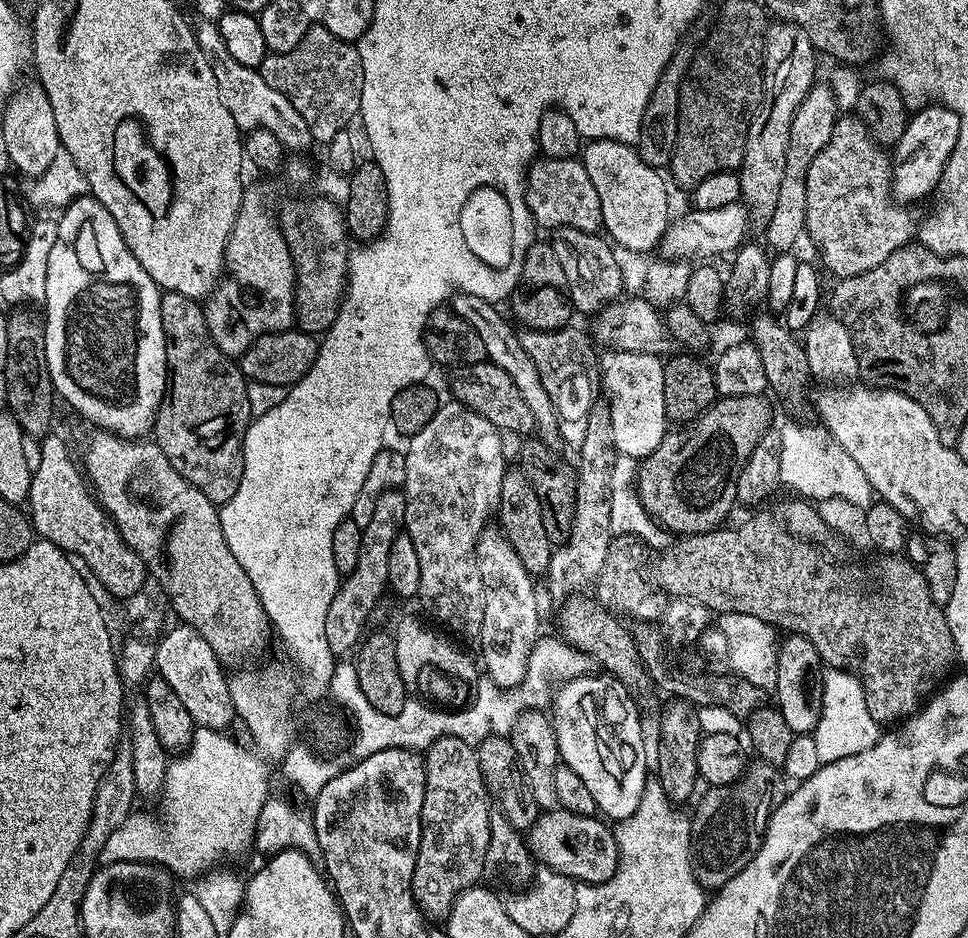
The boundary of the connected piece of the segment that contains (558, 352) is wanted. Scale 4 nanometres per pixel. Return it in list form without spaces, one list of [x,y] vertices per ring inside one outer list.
[[[565,326],[556,332],[533,332],[524,330],[519,333],[522,348],[538,366],[538,378],[542,378],[542,386],[546,386],[546,394],[550,394],[550,402],[554,402],[554,410],[558,418],[558,430],[561,441],[569,444],[572,450],[579,450],[586,438],[586,426],[590,423],[590,410],[596,404],[600,361],[598,348],[593,337],[580,328]]]

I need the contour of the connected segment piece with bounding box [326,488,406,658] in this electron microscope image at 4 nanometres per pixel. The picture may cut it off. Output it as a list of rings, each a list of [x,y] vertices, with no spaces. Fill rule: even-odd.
[[[400,488],[386,489],[374,502],[374,518],[363,528],[362,547],[358,550],[358,562],[354,570],[350,570],[341,579],[334,598],[330,602],[330,610],[326,610],[326,642],[330,642],[332,655],[344,658],[359,645],[365,635],[364,622],[373,610],[380,595],[388,588],[386,574],[390,546],[394,538],[401,535],[406,514],[406,498]]]

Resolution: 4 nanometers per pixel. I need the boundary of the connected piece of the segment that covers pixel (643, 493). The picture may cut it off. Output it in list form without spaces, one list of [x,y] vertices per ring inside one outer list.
[[[720,396],[715,403],[705,408],[699,416],[691,423],[685,423],[683,426],[673,427],[665,432],[662,442],[658,442],[658,450],[654,450],[649,456],[644,457],[639,461],[639,476],[637,478],[637,487],[639,489],[640,498],[643,506],[652,516],[652,519],[658,523],[661,528],[672,534],[679,534],[681,537],[697,536],[703,532],[715,532],[717,528],[725,523],[724,520],[728,516],[728,511],[731,510],[732,504],[737,503],[736,498],[736,483],[738,482],[738,474],[740,468],[750,458],[750,454],[754,450],[754,446],[758,446],[758,438],[762,438],[765,432],[769,431],[772,420],[772,408],[767,404],[767,399],[764,396],[743,396],[742,398],[730,398],[729,396]]]

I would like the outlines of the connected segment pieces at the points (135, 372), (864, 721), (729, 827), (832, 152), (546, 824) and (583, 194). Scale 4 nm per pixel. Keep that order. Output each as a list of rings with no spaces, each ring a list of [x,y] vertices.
[[[91,195],[79,196],[59,213],[58,216],[58,238],[50,253],[49,273],[46,274],[45,296],[43,303],[48,304],[46,311],[45,326],[45,350],[46,362],[49,366],[49,377],[55,388],[55,395],[65,400],[76,412],[81,412],[92,424],[97,424],[97,429],[110,432],[114,436],[121,438],[144,438],[153,431],[156,422],[156,412],[160,408],[160,403],[164,401],[166,389],[168,387],[168,359],[166,358],[166,342],[162,334],[162,314],[160,313],[160,297],[162,290],[142,270],[138,258],[126,246],[122,234],[118,230],[118,222]]]
[[[828,668],[823,673],[822,698],[820,699],[820,717],[815,732],[811,733],[818,746],[818,758],[821,764],[838,762],[838,758],[850,758],[850,754],[862,754],[880,741],[882,725],[870,718],[866,710],[866,694],[857,676],[845,672],[843,668]]]
[[[756,762],[749,767],[744,775],[732,784],[717,784],[707,789],[708,793],[700,800],[696,813],[691,813],[692,837],[690,838],[690,852],[692,854],[692,869],[696,881],[705,890],[721,888],[734,874],[738,874],[758,854],[764,841],[764,831],[768,829],[768,818],[772,815],[774,799],[772,800],[772,783],[778,776],[778,768],[772,764]]]
[[[844,114],[839,117],[834,126],[834,134],[830,134],[830,142],[826,142],[826,146],[822,146],[822,150],[818,154],[818,158],[814,158],[814,162],[810,162],[810,174],[806,174],[806,229],[807,239],[812,239],[814,247],[820,251],[819,263],[829,268],[836,275],[836,278],[845,276],[857,276],[858,274],[866,274],[866,270],[874,270],[874,266],[878,266],[882,262],[886,262],[886,258],[890,258],[890,254],[894,254],[894,250],[898,250],[904,244],[909,243],[914,236],[914,220],[907,216],[900,207],[897,206],[892,196],[884,196],[884,176],[891,176],[890,163],[884,157],[885,149],[877,144],[872,134],[865,127],[864,121],[855,114]]]
[[[563,810],[541,811],[527,829],[528,850],[543,867],[586,884],[606,882],[618,866],[616,833],[603,819]]]
[[[542,156],[534,160],[529,167],[525,196],[533,221],[546,230],[568,225],[599,233],[603,227],[602,206],[596,186],[577,157],[550,159]]]

